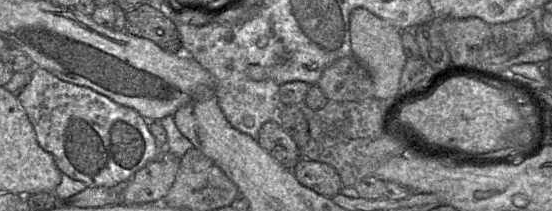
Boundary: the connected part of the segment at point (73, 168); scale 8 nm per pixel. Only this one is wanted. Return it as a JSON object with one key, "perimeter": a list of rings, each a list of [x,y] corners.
{"perimeter":[[[31,69],[31,80],[18,93],[17,98],[35,130],[40,147],[52,154],[62,173],[87,186],[113,187],[120,182],[129,181],[137,171],[163,153],[163,147],[150,133],[149,121],[136,110],[117,104],[88,87],[60,80],[45,69]]]}

